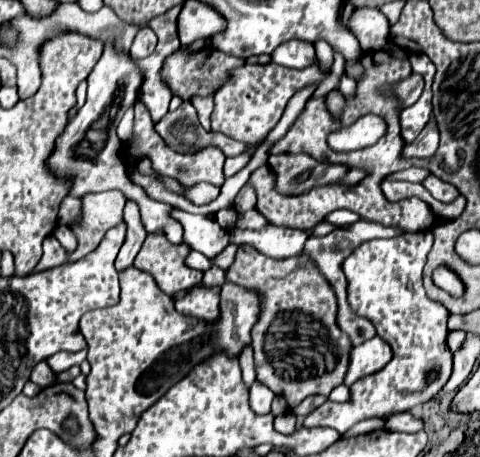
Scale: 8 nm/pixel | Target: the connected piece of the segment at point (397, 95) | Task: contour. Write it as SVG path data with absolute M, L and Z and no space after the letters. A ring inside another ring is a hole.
M410 74L406 80L402 80L394 86L380 86L378 88L378 92L382 96L394 98L398 102L400 110L406 110L408 106L412 106L420 98L422 90L424 90L424 78L420 74Z

